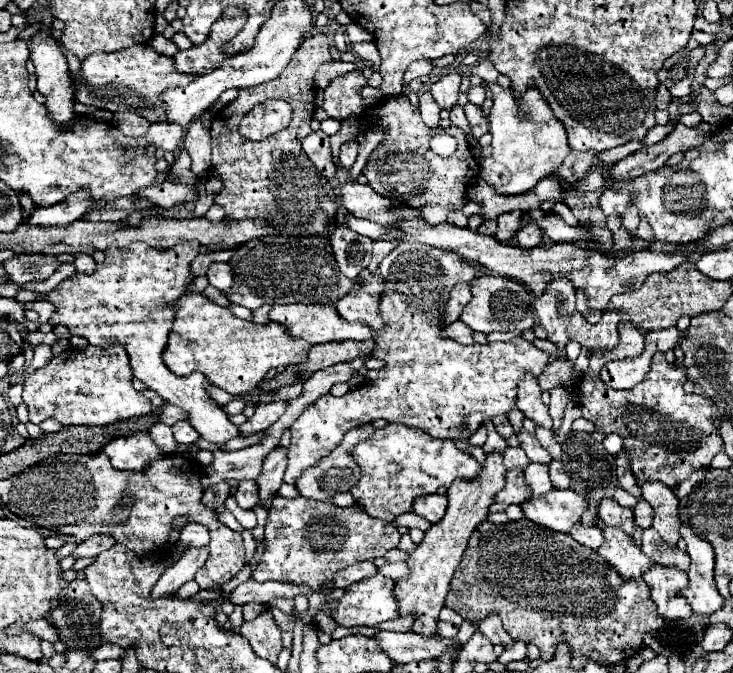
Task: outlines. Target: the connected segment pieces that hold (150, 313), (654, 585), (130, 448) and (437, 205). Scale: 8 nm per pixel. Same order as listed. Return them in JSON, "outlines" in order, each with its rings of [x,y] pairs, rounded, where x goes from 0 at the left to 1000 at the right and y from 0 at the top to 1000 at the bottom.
{"outlines":[[[[251,360],[229,371],[210,371],[202,363],[150,368],[145,386],[131,395],[128,407],[101,407],[71,431],[63,446],[76,455],[76,464],[68,473],[71,484],[93,484],[98,496],[115,499],[126,514],[147,517],[164,511],[175,523],[183,559],[194,565],[199,577],[221,588],[224,597],[246,603],[256,615],[259,633],[278,654],[303,666],[314,651],[327,648],[327,639],[311,624],[306,606],[278,577],[281,559],[265,553],[240,562],[221,535],[240,465],[232,452],[254,437],[254,425],[265,416],[256,395],[267,383],[270,368],[273,363],[267,360]]],[[[892,841],[889,847],[879,850],[879,862],[887,871],[889,892],[898,900],[898,912],[906,921],[933,921],[944,915],[944,903],[939,903],[928,877],[936,874],[939,856],[925,844]]],[[[187,642],[175,649],[161,649],[136,666],[156,695],[161,698],[196,698],[202,684],[216,684],[224,678],[202,643]]],[[[551,140],[527,146],[516,158],[505,158],[499,163],[499,178],[510,187],[518,187],[524,196],[524,208],[510,220],[497,250],[502,273],[516,288],[532,297],[546,294],[546,303],[562,309],[576,309],[576,324],[584,333],[608,330],[608,318],[614,312],[625,312],[633,306],[636,276],[644,270],[644,264],[652,262],[655,247],[628,190],[608,190],[608,196],[622,205],[625,217],[617,232],[603,235],[587,223],[587,205],[600,190],[584,190],[573,175],[573,163],[562,160]]]]}

